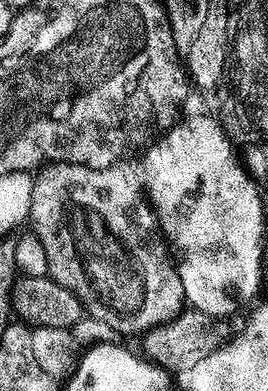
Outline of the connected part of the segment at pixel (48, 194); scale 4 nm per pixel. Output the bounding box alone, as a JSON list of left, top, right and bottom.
[28,162,185,334]

